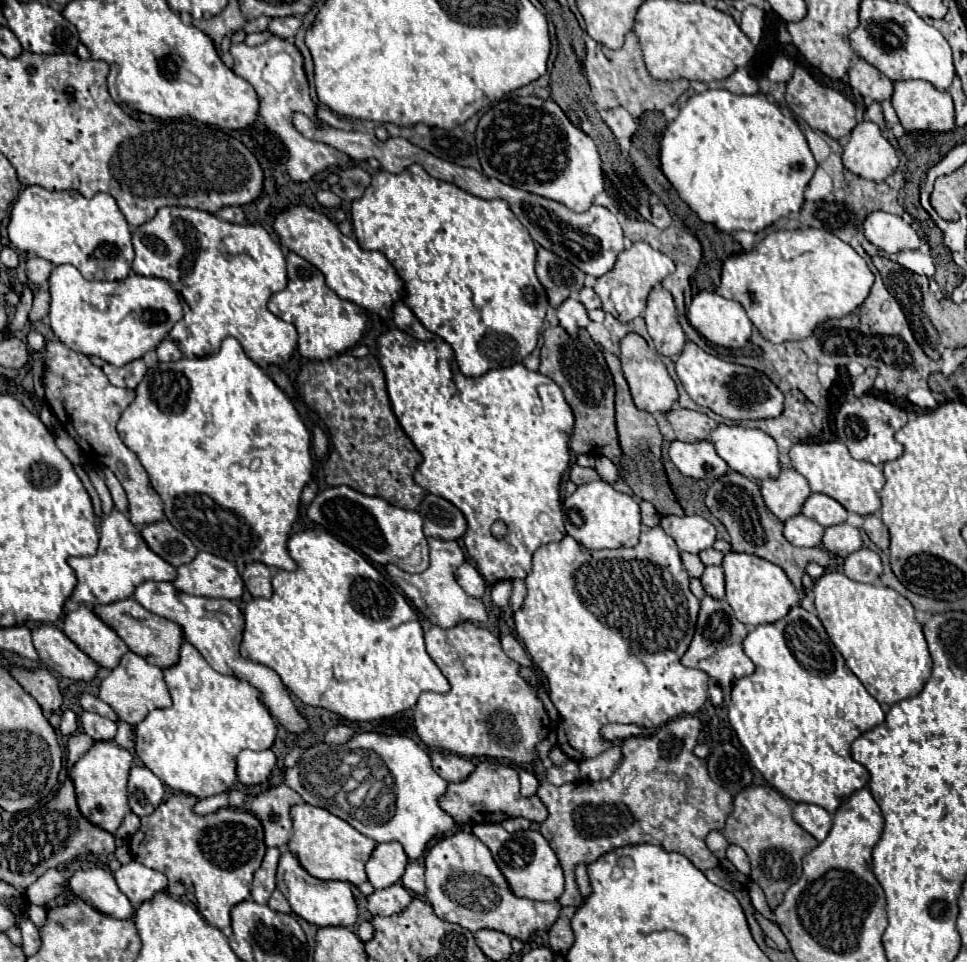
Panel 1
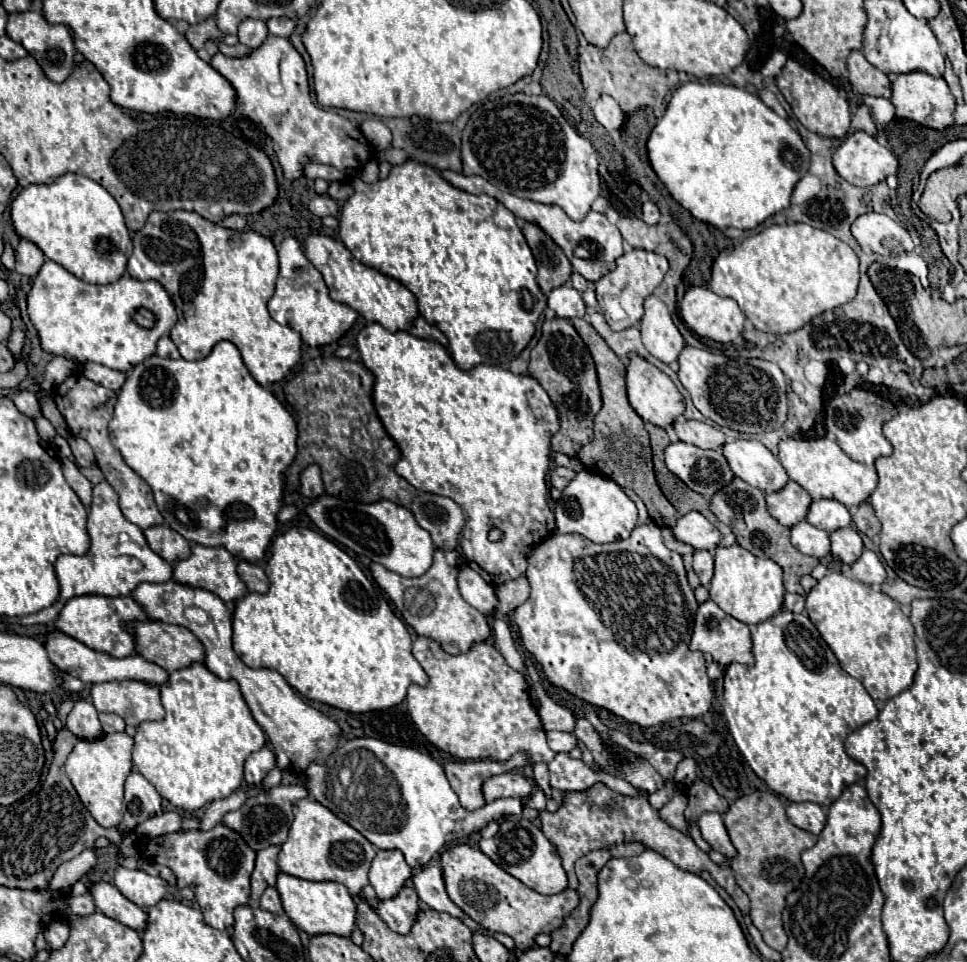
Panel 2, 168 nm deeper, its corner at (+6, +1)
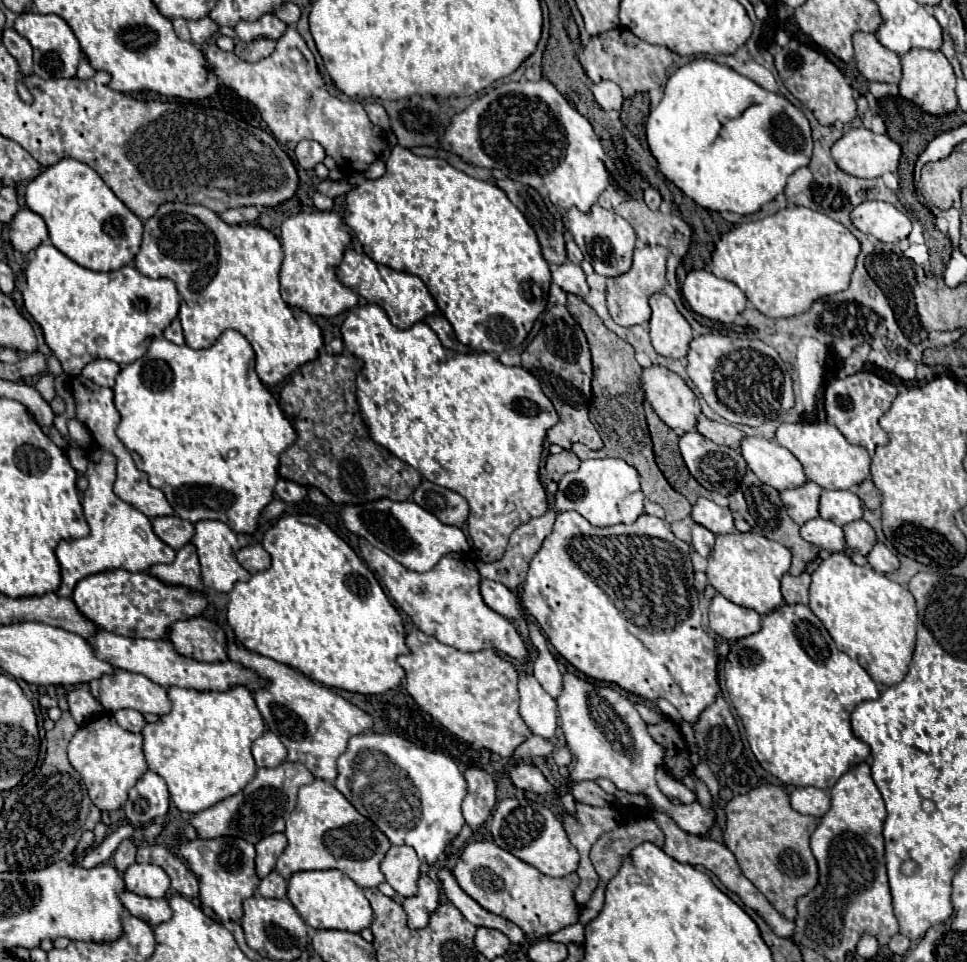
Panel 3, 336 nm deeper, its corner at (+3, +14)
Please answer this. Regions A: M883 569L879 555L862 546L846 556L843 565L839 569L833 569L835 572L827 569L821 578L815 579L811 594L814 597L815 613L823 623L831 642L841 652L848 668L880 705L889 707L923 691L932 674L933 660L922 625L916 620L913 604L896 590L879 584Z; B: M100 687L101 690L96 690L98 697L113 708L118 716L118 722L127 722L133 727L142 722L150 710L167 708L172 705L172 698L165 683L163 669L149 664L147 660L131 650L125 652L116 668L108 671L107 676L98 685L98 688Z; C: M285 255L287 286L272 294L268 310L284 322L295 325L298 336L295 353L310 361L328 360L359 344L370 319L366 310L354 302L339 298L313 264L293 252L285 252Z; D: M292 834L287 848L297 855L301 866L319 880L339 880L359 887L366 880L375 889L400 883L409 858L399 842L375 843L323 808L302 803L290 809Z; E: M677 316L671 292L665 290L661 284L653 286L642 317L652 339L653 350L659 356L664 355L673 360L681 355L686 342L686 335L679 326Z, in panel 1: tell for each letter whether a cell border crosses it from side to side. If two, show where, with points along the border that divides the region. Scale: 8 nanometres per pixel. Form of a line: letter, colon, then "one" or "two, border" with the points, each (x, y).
A: two, border (837, 569), (855, 581), (878, 584)
B: one
C: one
D: two, border (376, 843), (364, 864), (364, 872), (368, 879)
E: one

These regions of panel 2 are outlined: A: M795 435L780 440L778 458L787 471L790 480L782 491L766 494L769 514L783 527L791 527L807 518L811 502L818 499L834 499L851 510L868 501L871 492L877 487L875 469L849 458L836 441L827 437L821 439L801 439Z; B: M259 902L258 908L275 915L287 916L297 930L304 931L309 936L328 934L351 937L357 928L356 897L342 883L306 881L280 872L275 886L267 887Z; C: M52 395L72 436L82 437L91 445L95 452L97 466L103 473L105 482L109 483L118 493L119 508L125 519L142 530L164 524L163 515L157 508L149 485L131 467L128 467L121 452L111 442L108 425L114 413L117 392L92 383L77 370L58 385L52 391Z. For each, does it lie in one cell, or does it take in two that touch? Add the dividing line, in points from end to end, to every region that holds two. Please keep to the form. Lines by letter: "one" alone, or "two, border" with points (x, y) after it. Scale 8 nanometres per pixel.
A: two, border (790, 480), (794, 480), (813, 500)
B: two, border (275, 886), (280, 900), (285, 914)
C: one

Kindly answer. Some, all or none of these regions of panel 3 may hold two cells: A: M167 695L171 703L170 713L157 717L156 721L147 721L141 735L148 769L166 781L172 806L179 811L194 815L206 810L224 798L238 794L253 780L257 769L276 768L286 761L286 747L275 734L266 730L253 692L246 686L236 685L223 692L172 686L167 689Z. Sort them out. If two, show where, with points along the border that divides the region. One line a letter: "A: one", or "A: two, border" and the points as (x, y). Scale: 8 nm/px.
A: two, border (266, 730), (250, 746), (250, 753), (257, 768)

